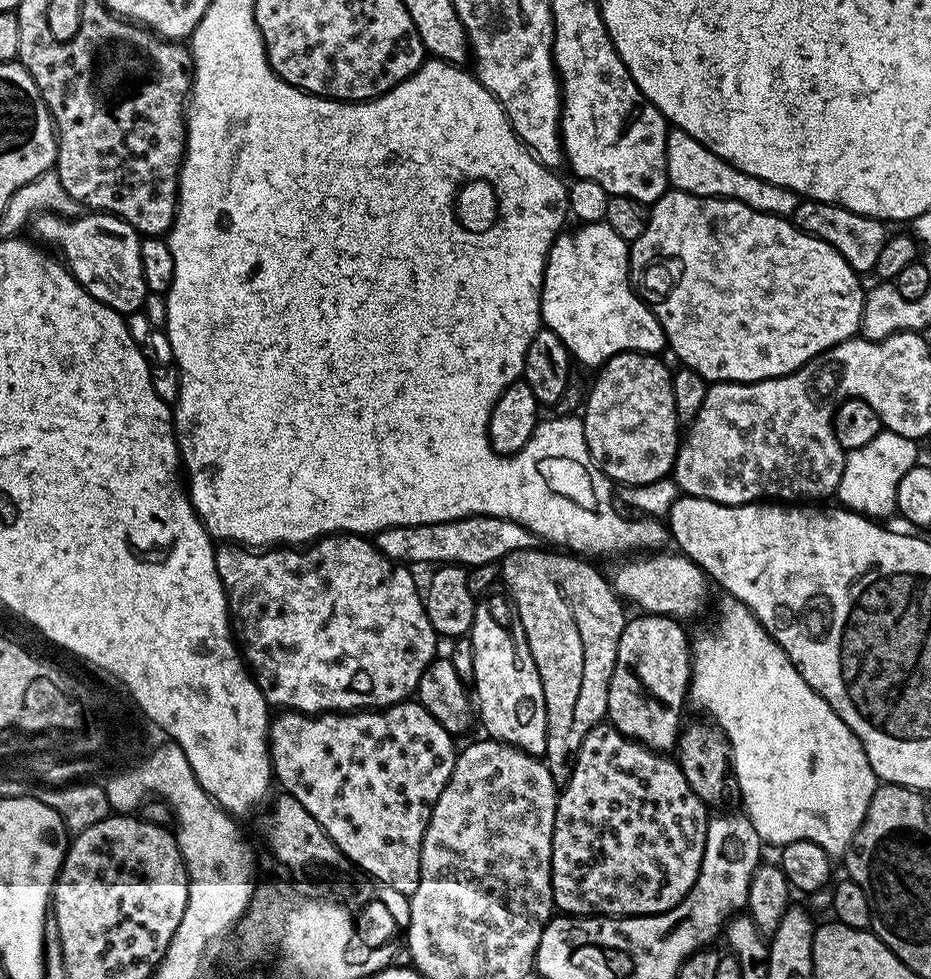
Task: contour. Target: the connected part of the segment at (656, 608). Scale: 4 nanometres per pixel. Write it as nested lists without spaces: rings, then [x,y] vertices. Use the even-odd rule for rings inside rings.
[[[656,550],[651,554],[632,554],[621,559],[624,561],[617,566],[616,573],[611,573],[610,583],[621,601],[627,602],[629,605],[631,605],[630,603],[637,604],[641,613],[653,616],[670,616],[684,622],[687,621],[687,616],[696,616],[703,610],[704,603],[708,600],[710,581],[689,556],[677,554],[675,551],[672,551],[673,553],[668,551]]]

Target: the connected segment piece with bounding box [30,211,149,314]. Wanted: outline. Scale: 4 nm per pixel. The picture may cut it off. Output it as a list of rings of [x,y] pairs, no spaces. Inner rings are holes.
[[[93,211],[79,215],[75,220],[41,214],[31,221],[30,228],[45,240],[45,245],[60,248],[59,255],[68,271],[95,300],[121,314],[139,313],[143,309],[149,290],[142,274],[142,237],[125,220]]]

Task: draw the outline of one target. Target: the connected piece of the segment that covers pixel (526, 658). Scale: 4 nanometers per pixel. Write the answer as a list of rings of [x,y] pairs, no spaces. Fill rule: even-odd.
[[[488,594],[477,603],[476,613],[474,614],[474,622],[472,623],[472,631],[470,639],[472,641],[472,649],[475,654],[475,670],[474,670],[474,700],[478,705],[478,720],[484,723],[484,728],[489,737],[500,741],[501,744],[509,744],[515,748],[521,748],[526,754],[531,756],[543,757],[546,750],[546,734],[548,733],[548,723],[546,722],[546,698],[542,694],[542,682],[538,678],[538,670],[534,666],[534,658],[530,654],[530,646],[526,642],[526,634],[522,630],[522,622],[516,613],[516,606],[512,603],[507,595],[492,596],[496,594]]]

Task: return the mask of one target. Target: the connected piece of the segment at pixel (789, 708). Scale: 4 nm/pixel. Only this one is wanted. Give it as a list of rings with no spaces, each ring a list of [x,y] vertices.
[[[724,598],[720,617],[712,632],[693,639],[691,647],[691,680],[687,699],[709,712],[711,719],[724,731],[732,747],[732,770],[740,786],[743,811],[758,830],[765,845],[783,846],[790,842],[818,842],[833,858],[843,857],[866,818],[870,798],[878,781],[862,742],[838,718],[838,714],[802,678],[794,662],[778,646],[775,638],[758,622],[742,602]]]

